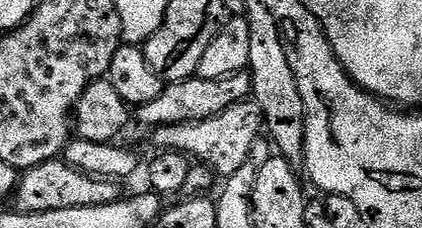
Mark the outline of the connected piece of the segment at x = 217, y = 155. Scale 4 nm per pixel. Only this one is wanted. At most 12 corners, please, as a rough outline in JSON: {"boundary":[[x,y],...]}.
{"boundary":[[251,99],[222,115],[162,125],[160,151],[186,153],[227,179],[265,132]]}

